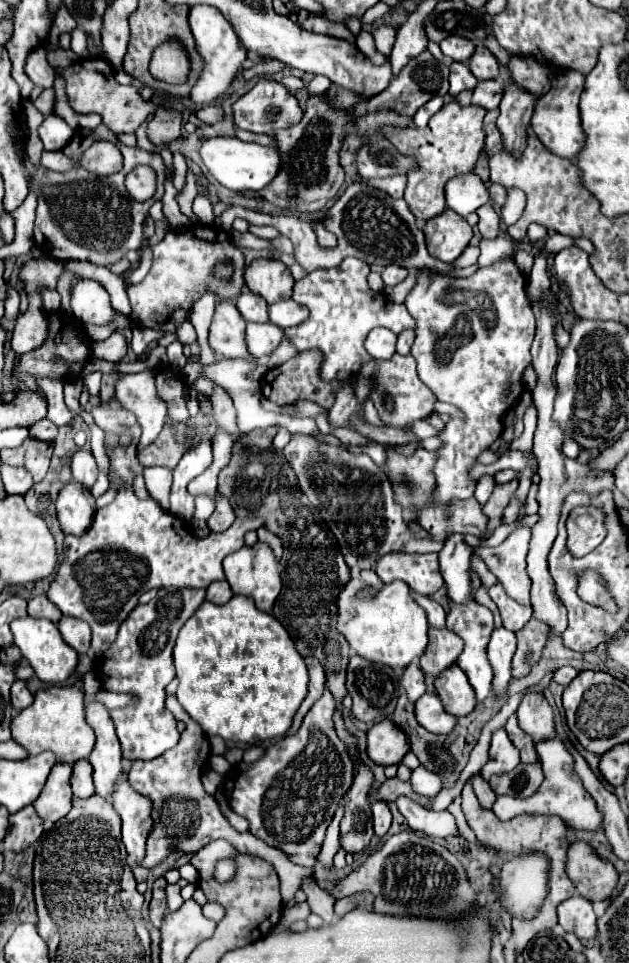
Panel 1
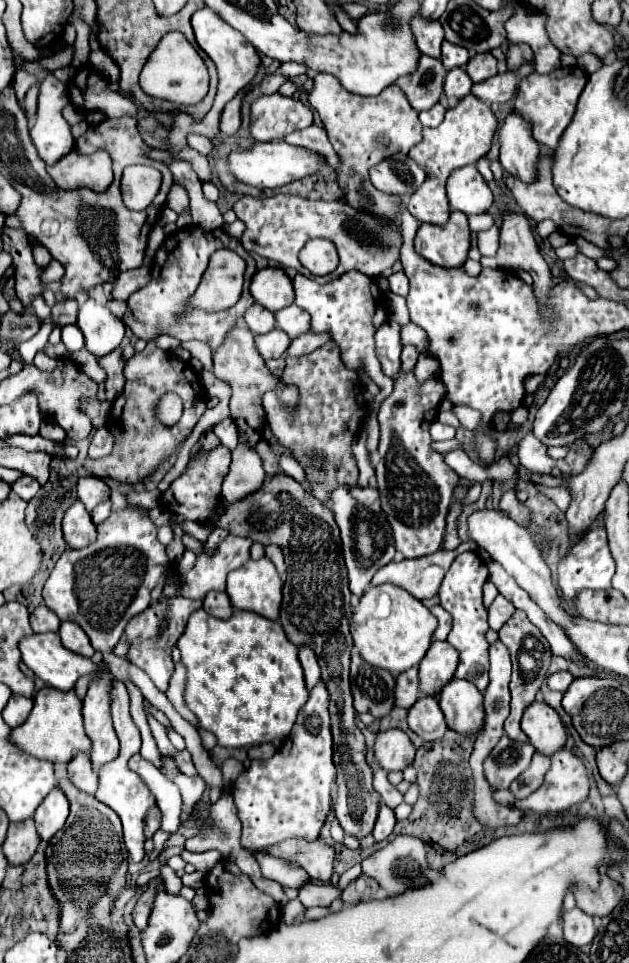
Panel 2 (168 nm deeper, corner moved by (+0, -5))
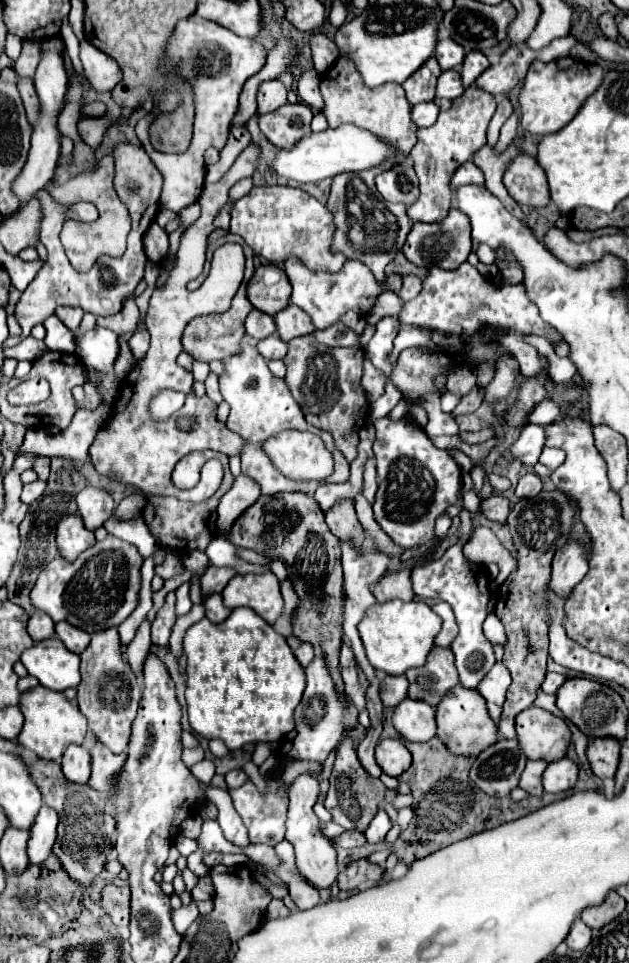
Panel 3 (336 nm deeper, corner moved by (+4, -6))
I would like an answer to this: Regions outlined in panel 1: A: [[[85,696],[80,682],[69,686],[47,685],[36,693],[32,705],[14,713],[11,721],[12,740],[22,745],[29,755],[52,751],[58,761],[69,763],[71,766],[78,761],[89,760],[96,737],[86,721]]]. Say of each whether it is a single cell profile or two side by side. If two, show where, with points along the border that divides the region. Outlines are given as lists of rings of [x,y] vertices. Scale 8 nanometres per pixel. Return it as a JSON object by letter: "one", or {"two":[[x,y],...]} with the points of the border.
{"A":"one"}

